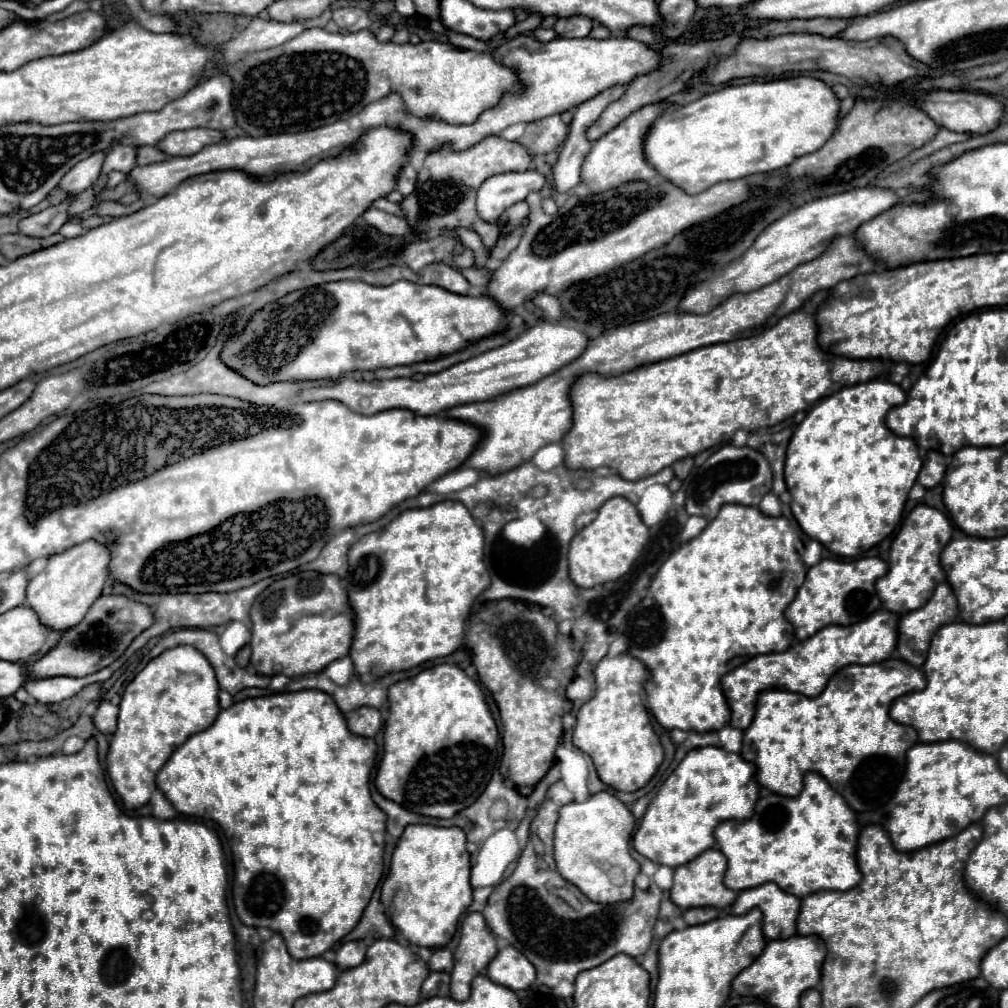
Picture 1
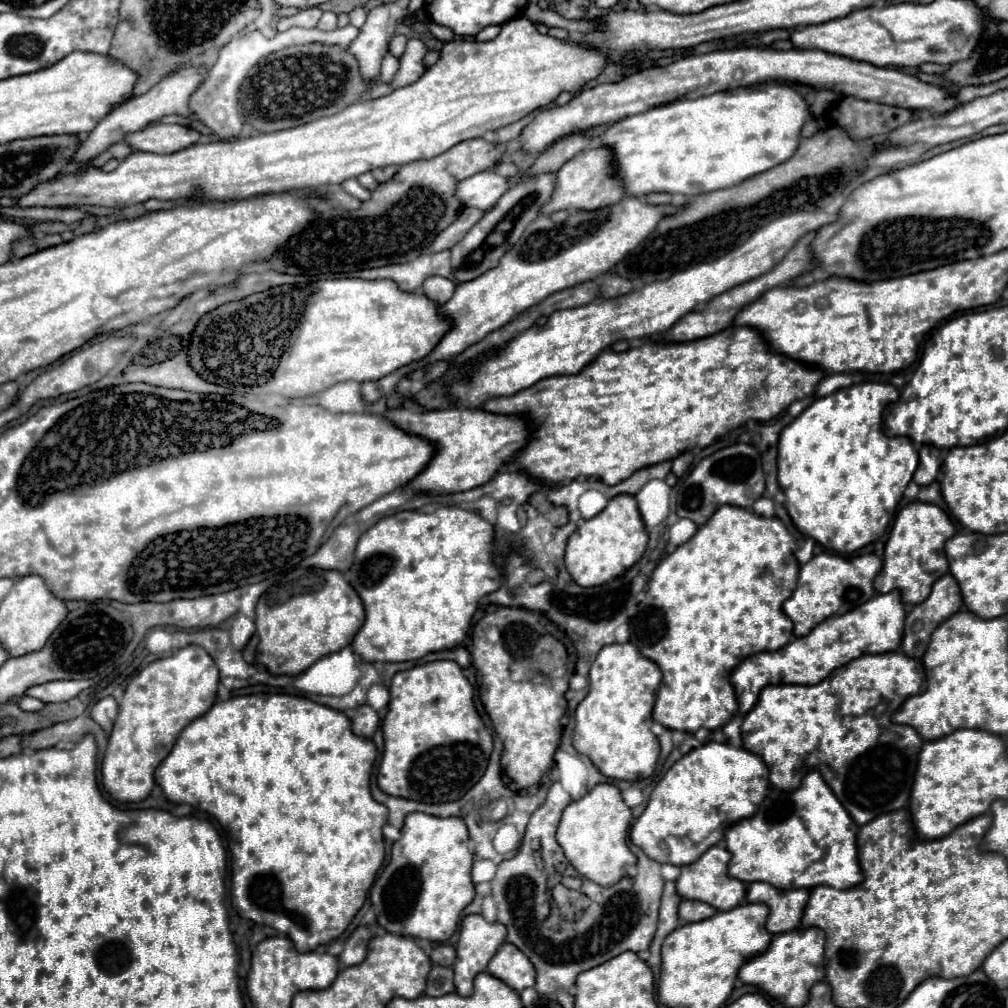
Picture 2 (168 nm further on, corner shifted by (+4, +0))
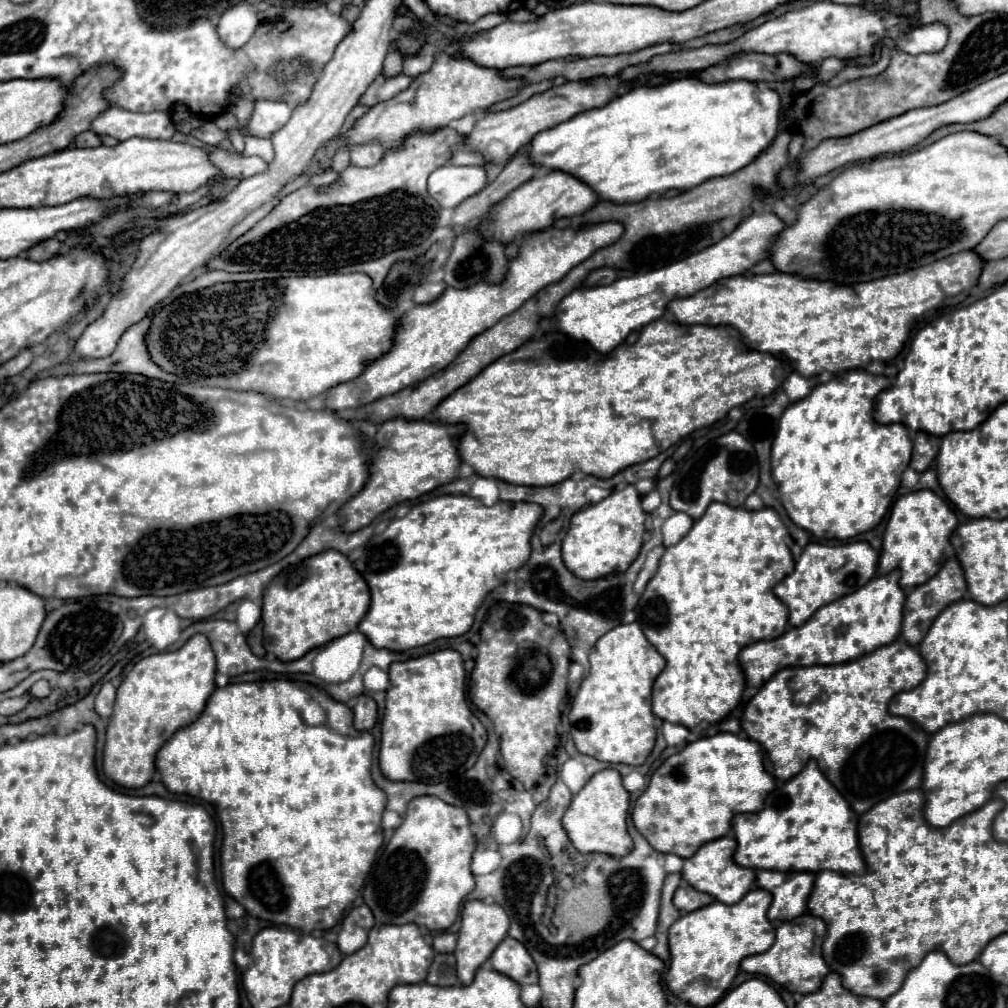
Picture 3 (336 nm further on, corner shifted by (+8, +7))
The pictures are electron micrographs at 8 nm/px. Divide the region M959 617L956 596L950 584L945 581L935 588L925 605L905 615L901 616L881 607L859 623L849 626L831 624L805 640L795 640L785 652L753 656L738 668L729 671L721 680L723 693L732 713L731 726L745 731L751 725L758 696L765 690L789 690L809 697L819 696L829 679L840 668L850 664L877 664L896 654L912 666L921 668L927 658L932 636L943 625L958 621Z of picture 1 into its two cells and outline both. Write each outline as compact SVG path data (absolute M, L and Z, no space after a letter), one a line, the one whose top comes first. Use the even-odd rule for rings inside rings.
M945 581L939 584L938 588L935 588L932 592L931 599L929 599L925 605L900 617L895 654L912 666L921 668L927 658L932 636L935 635L935 632L943 627L943 625L958 621L959 617L960 612L956 596L950 584Z
M881 607L859 623L849 626L831 624L805 640L793 641L785 652L759 654L746 660L721 680L732 713L731 726L745 731L751 725L758 696L765 690L789 690L809 697L819 696L840 668L850 664L877 664L888 660L896 651L900 617L900 614Z

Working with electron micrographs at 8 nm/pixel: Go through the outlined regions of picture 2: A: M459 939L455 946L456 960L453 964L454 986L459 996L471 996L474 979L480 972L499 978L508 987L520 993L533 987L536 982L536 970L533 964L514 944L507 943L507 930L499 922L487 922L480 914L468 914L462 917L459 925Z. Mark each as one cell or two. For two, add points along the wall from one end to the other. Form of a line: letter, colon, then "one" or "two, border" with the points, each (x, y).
A: two, border (506, 941), (490, 958), (485, 968), (486, 970)

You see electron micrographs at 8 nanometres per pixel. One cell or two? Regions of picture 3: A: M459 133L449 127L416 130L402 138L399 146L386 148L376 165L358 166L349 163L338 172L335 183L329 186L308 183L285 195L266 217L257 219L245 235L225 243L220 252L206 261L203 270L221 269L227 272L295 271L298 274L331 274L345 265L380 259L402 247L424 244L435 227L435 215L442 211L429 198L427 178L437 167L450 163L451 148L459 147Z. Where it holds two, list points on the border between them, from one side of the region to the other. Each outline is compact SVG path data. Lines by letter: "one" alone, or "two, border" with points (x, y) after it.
A: one

